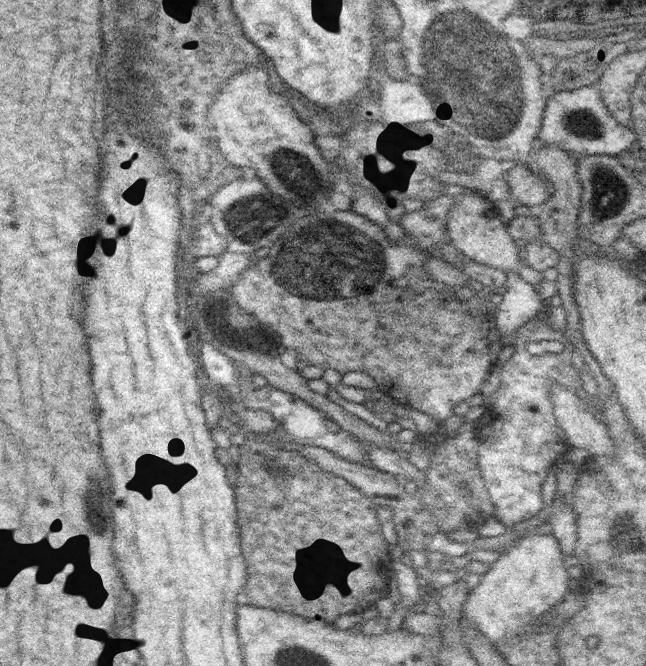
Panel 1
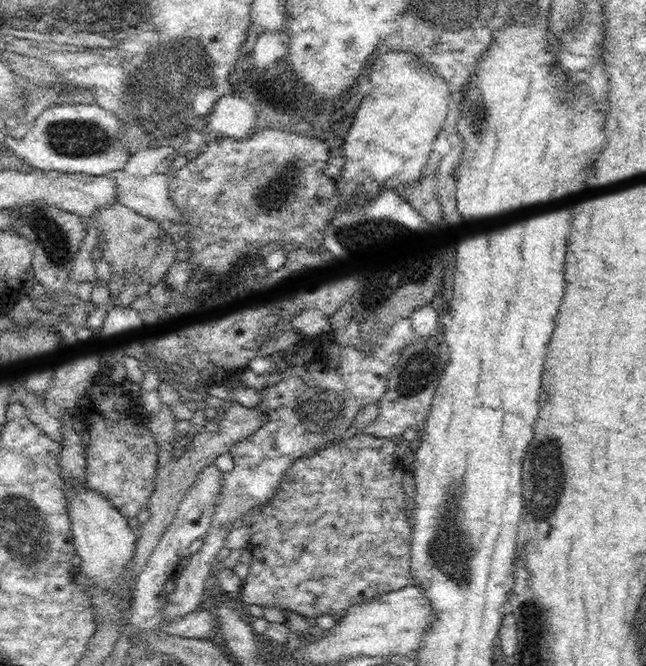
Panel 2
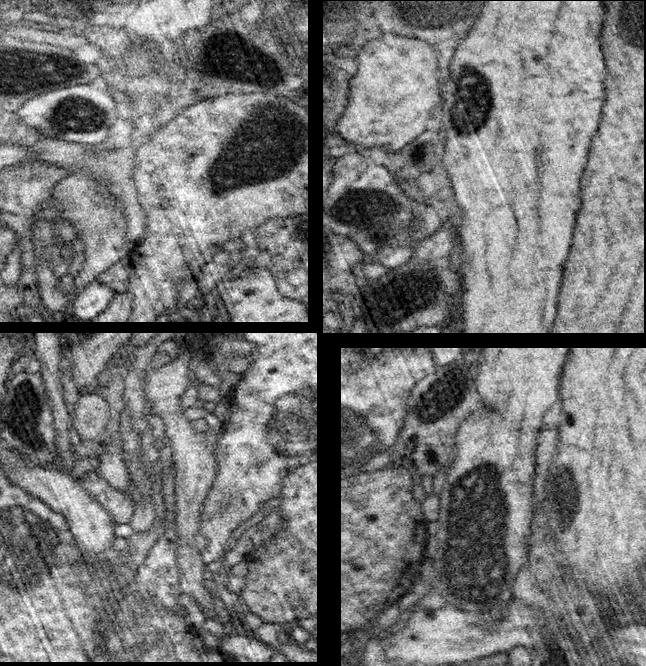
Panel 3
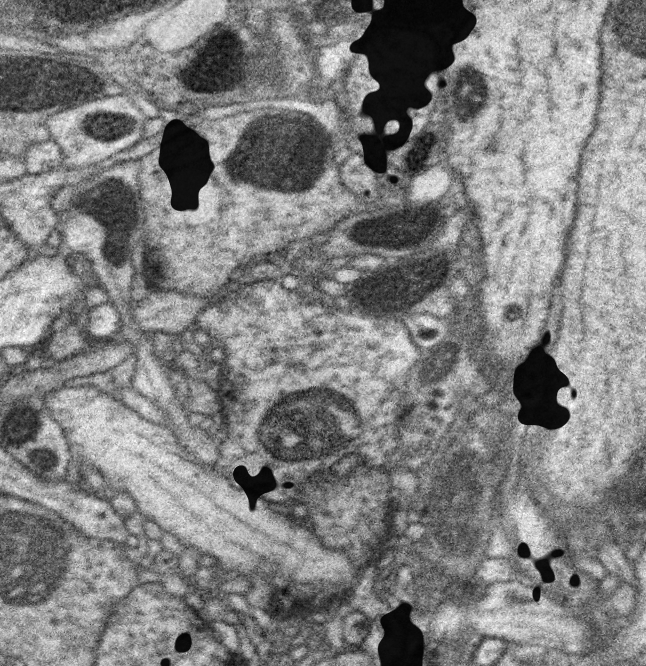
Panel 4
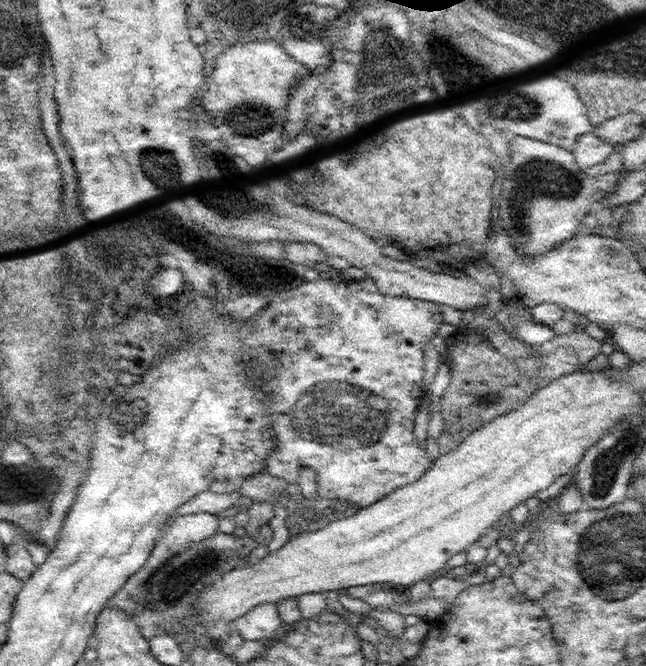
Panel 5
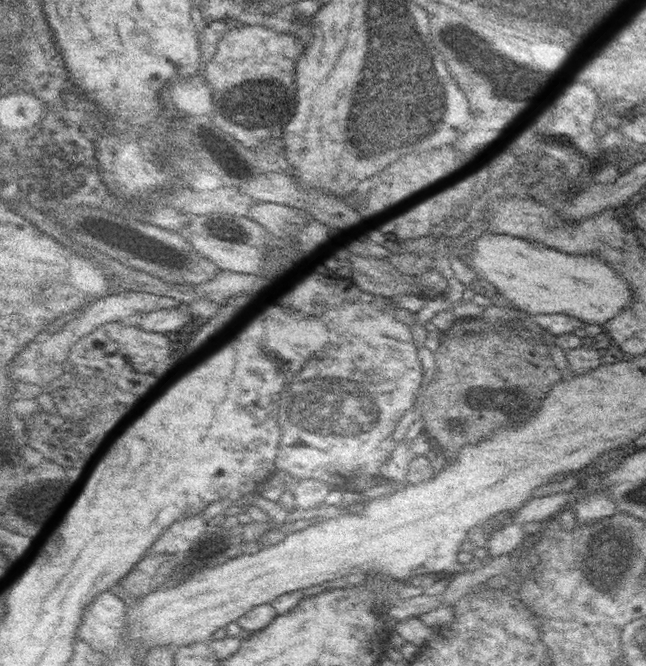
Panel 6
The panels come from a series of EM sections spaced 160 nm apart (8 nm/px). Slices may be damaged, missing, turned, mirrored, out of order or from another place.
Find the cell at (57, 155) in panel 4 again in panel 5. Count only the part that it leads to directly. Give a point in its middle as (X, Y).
(622, 130)

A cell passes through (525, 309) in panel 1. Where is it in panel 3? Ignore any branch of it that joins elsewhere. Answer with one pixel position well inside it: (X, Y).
(91, 301)

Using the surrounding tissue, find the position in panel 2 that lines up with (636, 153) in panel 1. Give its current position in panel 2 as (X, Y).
(12, 166)

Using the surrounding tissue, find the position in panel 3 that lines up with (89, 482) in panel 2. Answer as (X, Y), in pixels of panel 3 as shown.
(87, 496)

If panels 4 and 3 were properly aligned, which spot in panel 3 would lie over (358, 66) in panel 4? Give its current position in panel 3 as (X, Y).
(356, 67)

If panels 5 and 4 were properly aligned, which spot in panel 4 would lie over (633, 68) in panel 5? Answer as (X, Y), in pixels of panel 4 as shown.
(2, 94)

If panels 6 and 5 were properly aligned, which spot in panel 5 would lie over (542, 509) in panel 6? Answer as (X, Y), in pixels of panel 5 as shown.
(545, 509)

